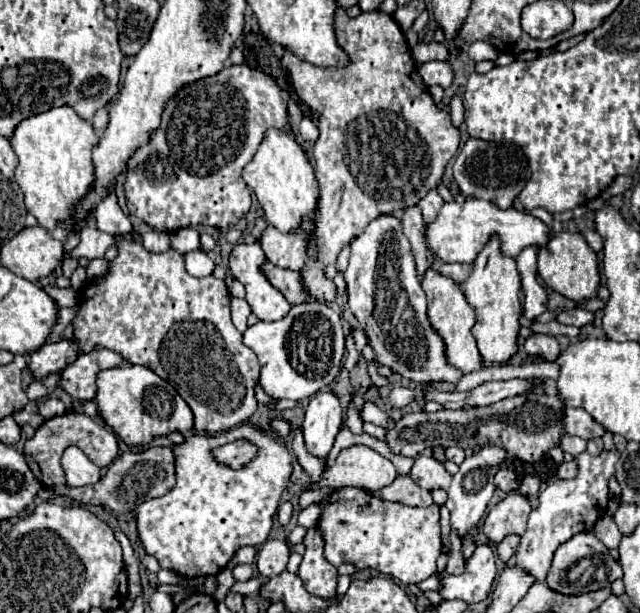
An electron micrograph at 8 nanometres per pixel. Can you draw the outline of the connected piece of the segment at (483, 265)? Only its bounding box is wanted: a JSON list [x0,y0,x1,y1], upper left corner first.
[462,238,522,366]

